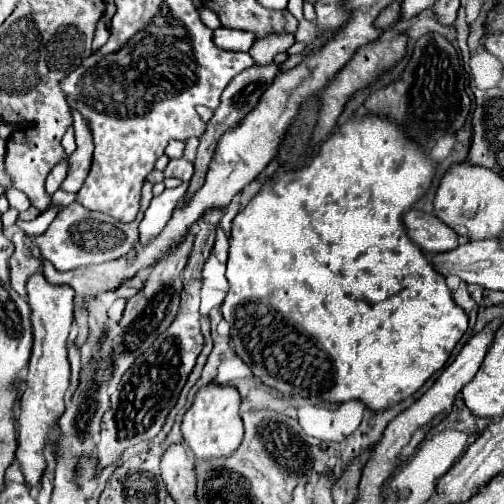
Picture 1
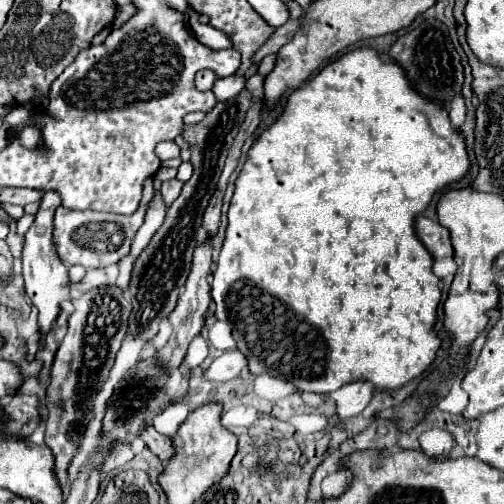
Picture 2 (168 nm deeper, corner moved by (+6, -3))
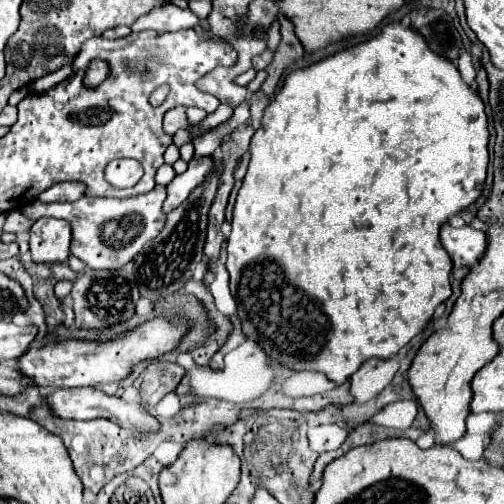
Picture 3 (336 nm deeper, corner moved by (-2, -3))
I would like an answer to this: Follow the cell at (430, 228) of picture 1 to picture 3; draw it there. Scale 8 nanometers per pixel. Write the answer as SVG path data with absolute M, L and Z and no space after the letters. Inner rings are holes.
M444 224L440 230L440 240L446 252L450 254L454 266L460 268L474 266L482 258L482 254L486 252L488 236L474 226L452 228L450 224Z

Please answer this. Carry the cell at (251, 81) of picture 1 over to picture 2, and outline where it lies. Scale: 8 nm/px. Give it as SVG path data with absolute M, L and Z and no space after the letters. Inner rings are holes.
M242 90L240 96L236 96L234 100L228 100L224 104L216 104L206 118L188 128L184 132L184 138L190 142L190 150L192 150L192 166L194 166L194 174L192 178L184 184L180 196L172 202L172 206L168 208L166 220L162 224L162 228L154 234L154 238L150 240L150 244L146 246L146 250L138 256L134 270L132 270L132 280L130 280L130 298L132 298L132 316L128 318L128 330L132 336L138 336L140 340L148 342L158 334L160 322L164 318L168 318L168 314L176 308L178 296L184 288L184 282L188 278L188 272L192 268L192 252L198 244L204 242L204 230L202 230L202 214L208 206L208 200L212 198L214 190L216 190L216 182L220 178L228 148L234 140L234 136L238 134L246 112L252 106L252 92L250 90Z

